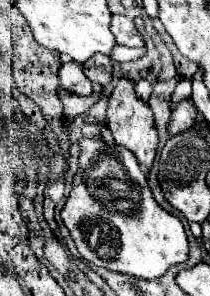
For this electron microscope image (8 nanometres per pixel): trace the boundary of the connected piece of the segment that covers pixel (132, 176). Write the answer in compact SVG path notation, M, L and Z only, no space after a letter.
M101 138L81 140L79 172L73 178L73 190L61 210L61 218L69 228L79 254L89 264L145 280L163 278L171 266L183 264L189 256L183 224L155 202L145 172L125 148L123 178L95 178L95 170L107 158L111 158L111 148Z

